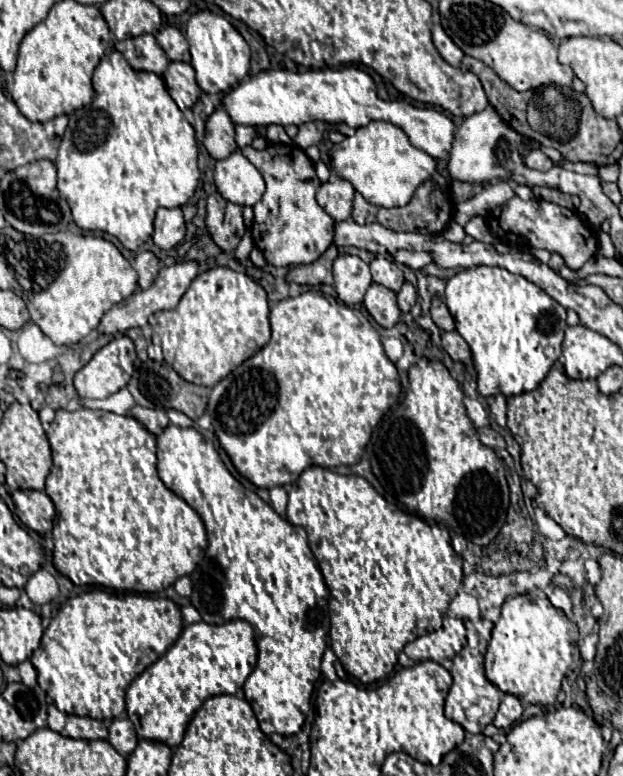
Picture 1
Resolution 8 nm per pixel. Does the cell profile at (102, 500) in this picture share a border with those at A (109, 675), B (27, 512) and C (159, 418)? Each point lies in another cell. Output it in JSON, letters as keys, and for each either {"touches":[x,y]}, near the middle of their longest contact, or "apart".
{"A":{"touches":[125,592]},"B":{"touches":[51,502]},"C":{"touches":[141,424]}}

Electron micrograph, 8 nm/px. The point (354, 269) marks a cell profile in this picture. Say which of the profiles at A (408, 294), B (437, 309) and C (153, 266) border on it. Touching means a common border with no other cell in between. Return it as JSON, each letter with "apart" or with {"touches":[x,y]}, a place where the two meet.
{"A":"apart","B":"apart","C":"apart"}

